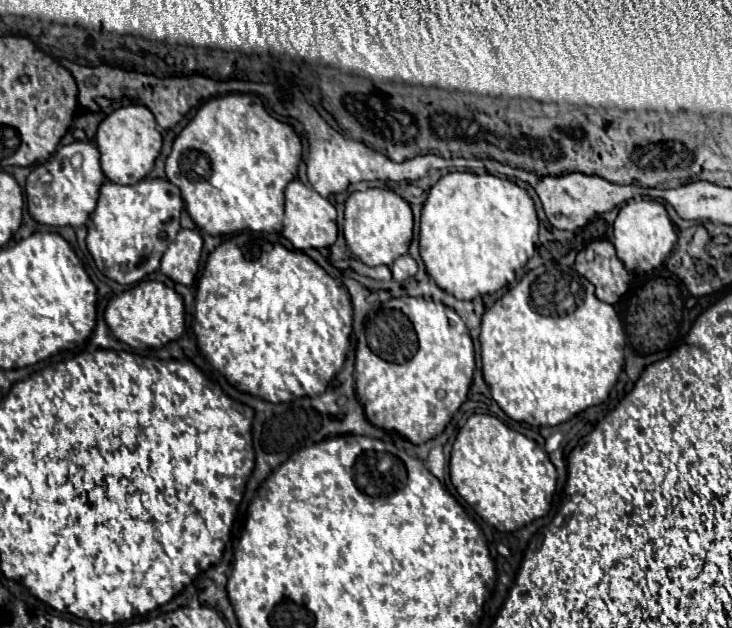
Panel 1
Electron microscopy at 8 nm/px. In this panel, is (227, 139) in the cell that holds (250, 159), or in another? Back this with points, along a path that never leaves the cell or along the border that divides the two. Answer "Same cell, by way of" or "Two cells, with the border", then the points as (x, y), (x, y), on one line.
Same cell, by way of (235, 153)

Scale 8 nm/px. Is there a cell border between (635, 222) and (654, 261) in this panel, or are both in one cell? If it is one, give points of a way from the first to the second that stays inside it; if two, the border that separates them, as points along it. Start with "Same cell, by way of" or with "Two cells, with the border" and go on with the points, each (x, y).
Same cell, by way of (639, 242)

